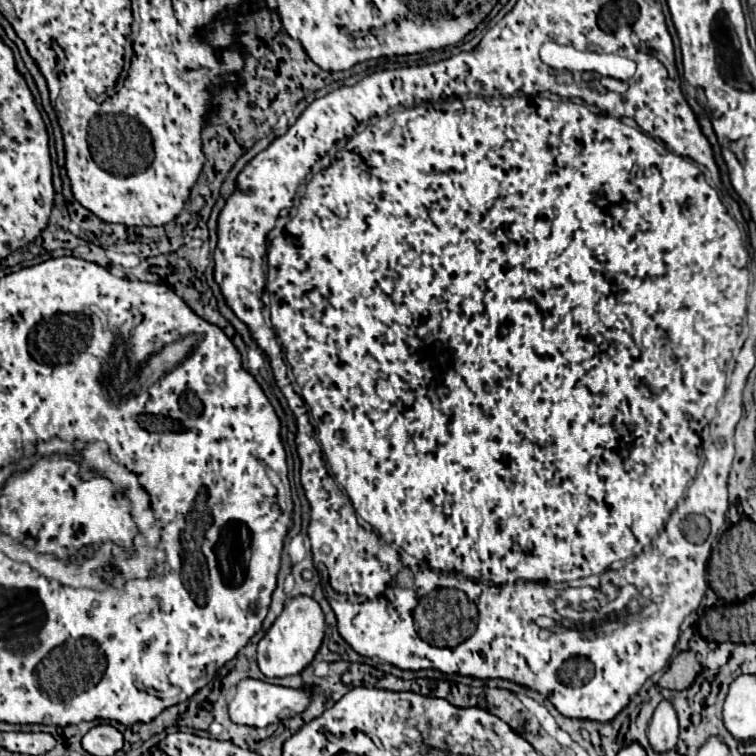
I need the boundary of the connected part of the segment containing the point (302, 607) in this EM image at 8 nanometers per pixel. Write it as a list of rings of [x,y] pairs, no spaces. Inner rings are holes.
[[[309,596],[293,598],[289,604],[285,604],[281,616],[257,644],[259,670],[267,678],[283,678],[303,672],[313,662],[317,650],[321,648],[323,636],[325,636],[325,616],[321,612],[321,606]]]

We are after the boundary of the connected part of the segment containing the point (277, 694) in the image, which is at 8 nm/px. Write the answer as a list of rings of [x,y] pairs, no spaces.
[[[245,678],[237,684],[235,698],[229,702],[229,718],[235,724],[265,728],[269,724],[281,722],[283,718],[297,716],[305,708],[307,708],[307,694],[303,694],[303,690],[291,690],[291,688],[285,688],[285,686],[275,686],[275,684],[267,684],[267,682],[261,682],[261,680]]]

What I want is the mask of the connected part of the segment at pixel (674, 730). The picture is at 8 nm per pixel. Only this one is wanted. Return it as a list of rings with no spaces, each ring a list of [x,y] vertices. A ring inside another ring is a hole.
[[[661,702],[659,708],[655,710],[649,730],[647,730],[647,738],[649,738],[651,748],[659,754],[669,752],[677,746],[679,724],[677,724],[677,714],[671,702]]]

